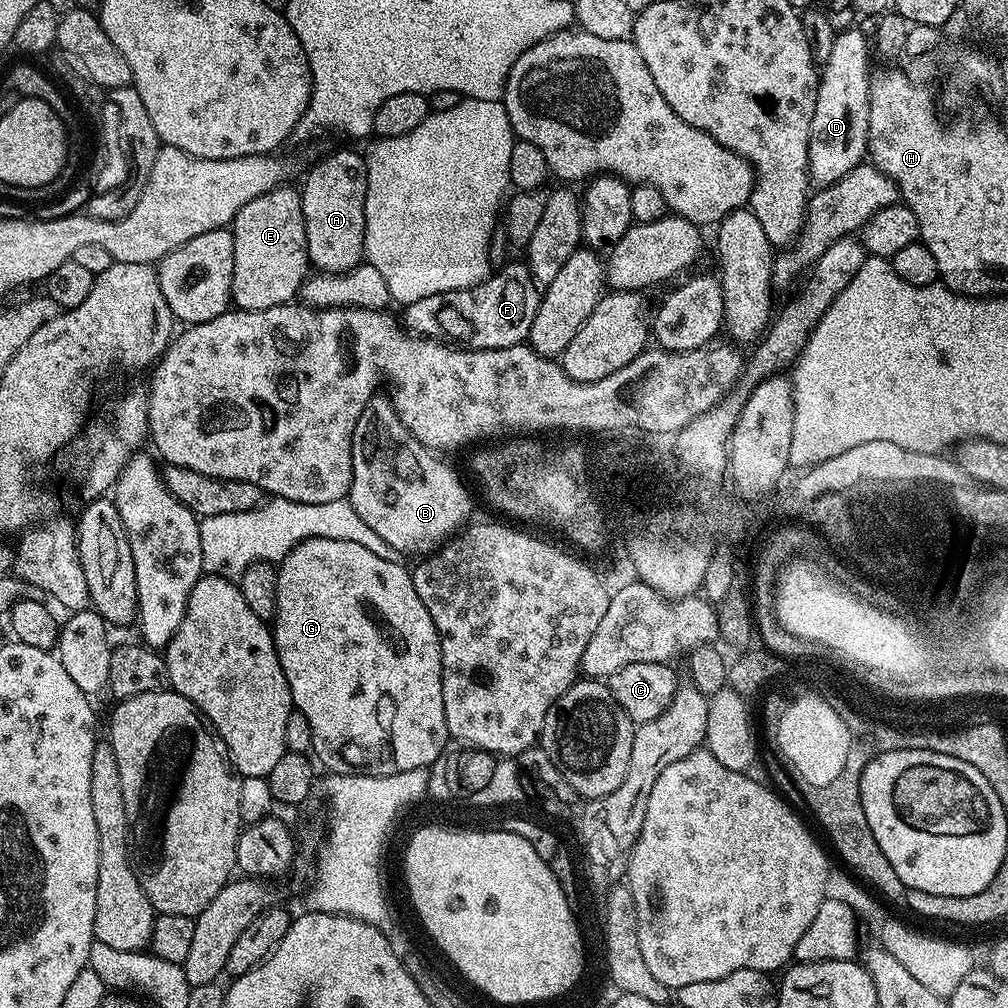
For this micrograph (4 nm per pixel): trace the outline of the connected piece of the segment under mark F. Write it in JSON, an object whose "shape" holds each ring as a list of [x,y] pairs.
{"shape":[[[505,263],[503,268],[493,271],[484,283],[472,288],[418,298],[418,302],[403,309],[403,327],[417,336],[427,336],[453,346],[461,344],[465,348],[498,350],[525,343],[530,326],[534,326],[534,314],[538,314],[542,292],[532,279],[527,263],[512,263]]]}

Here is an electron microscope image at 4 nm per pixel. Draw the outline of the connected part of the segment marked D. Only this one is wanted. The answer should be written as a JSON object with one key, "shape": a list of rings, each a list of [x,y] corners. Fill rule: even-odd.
{"shape":[[[853,26],[845,32],[835,33],[831,38],[832,45],[828,48],[828,57],[822,60],[819,69],[820,89],[814,110],[814,122],[810,126],[810,146],[808,147],[808,175],[811,183],[816,186],[833,184],[838,178],[845,176],[854,166],[858,166],[868,150],[868,131],[870,130],[870,86],[868,77],[868,52],[870,56],[870,40]]]}

